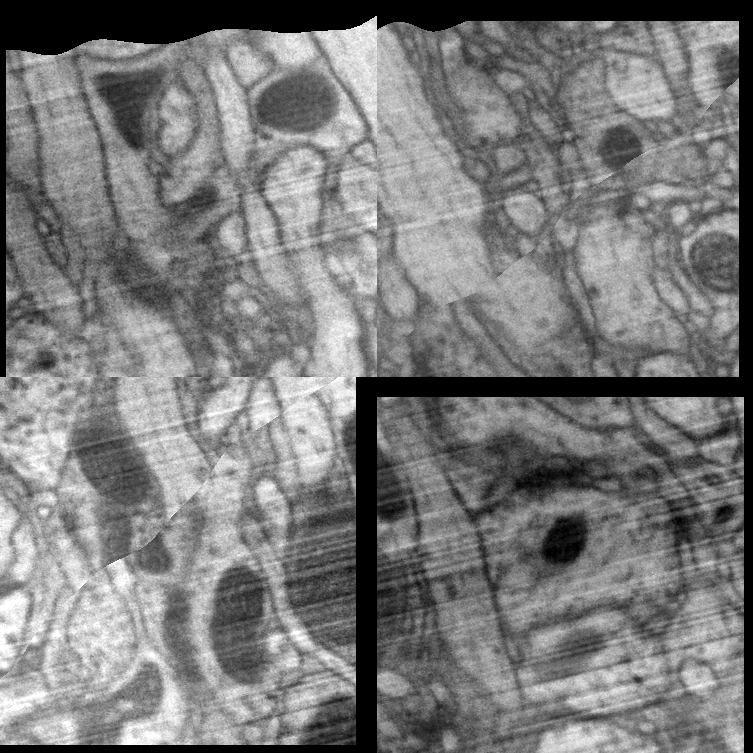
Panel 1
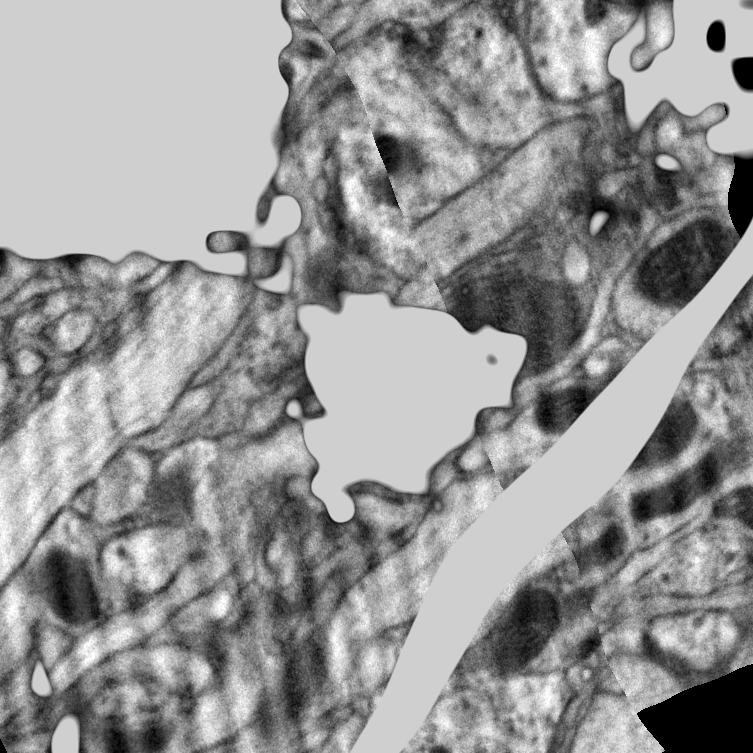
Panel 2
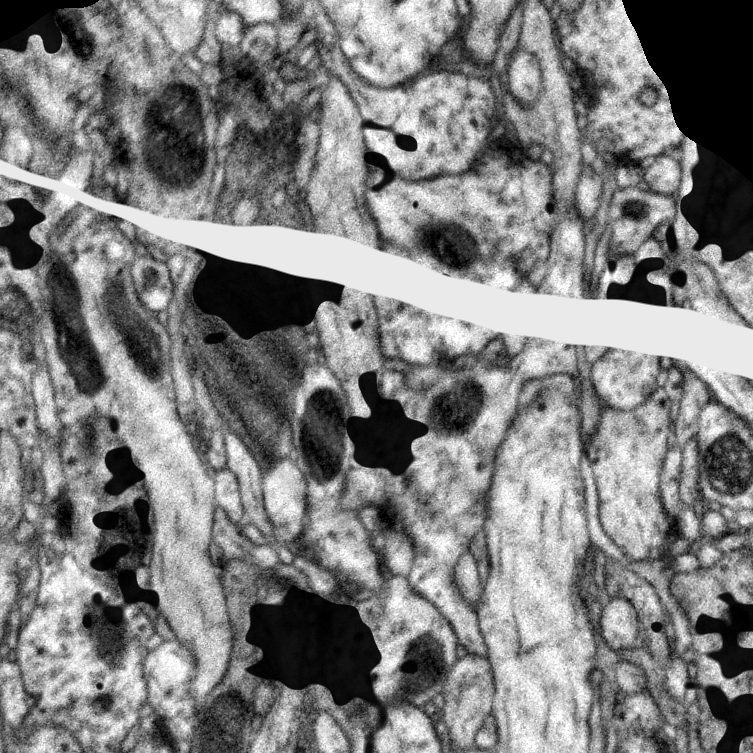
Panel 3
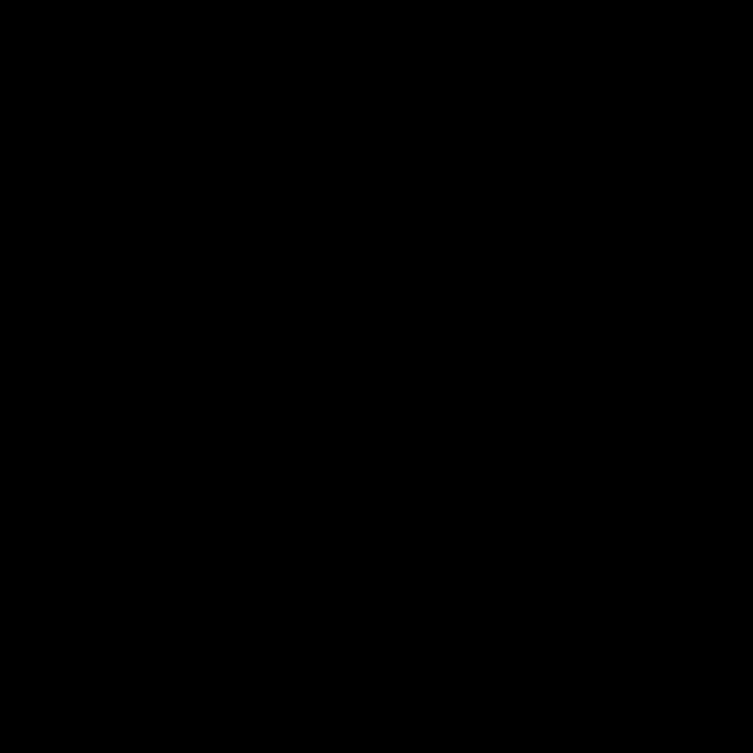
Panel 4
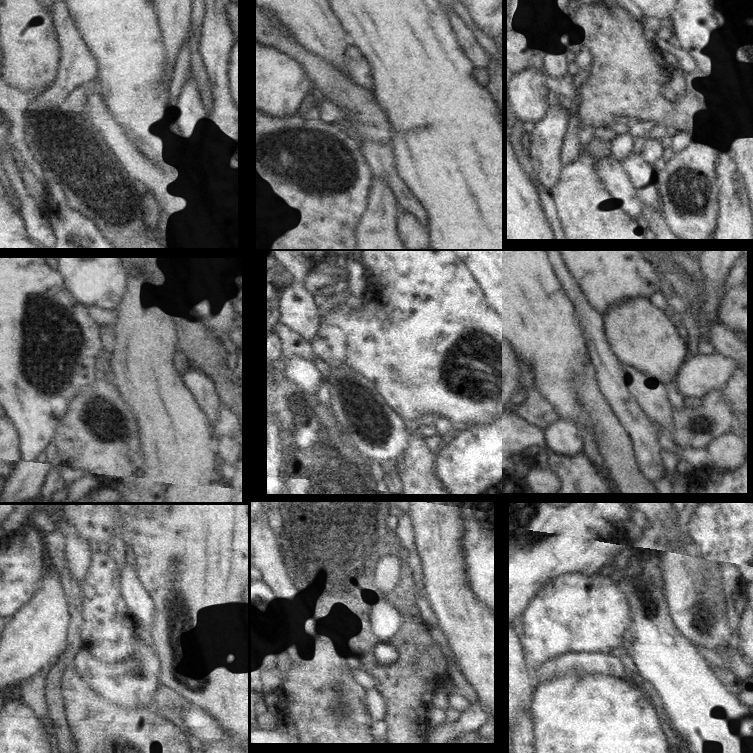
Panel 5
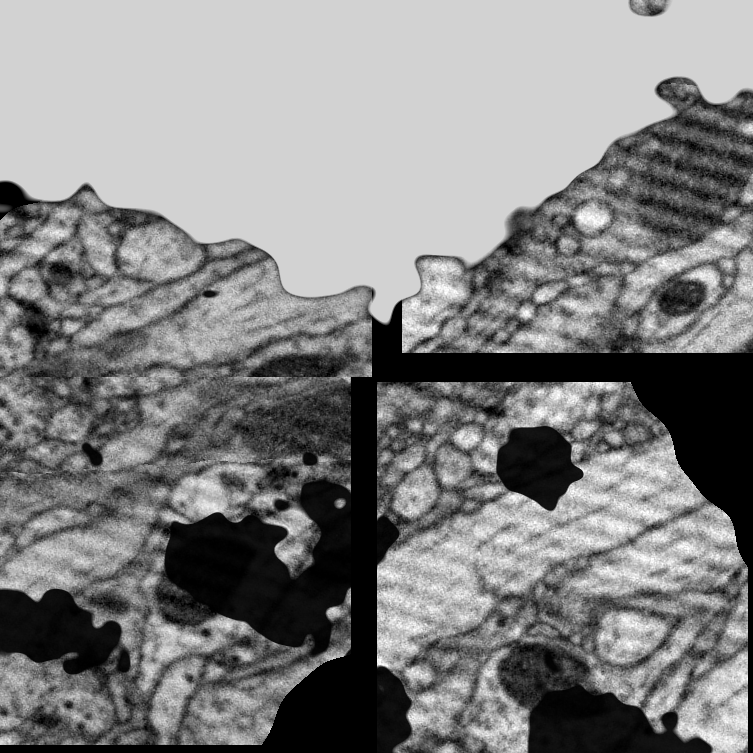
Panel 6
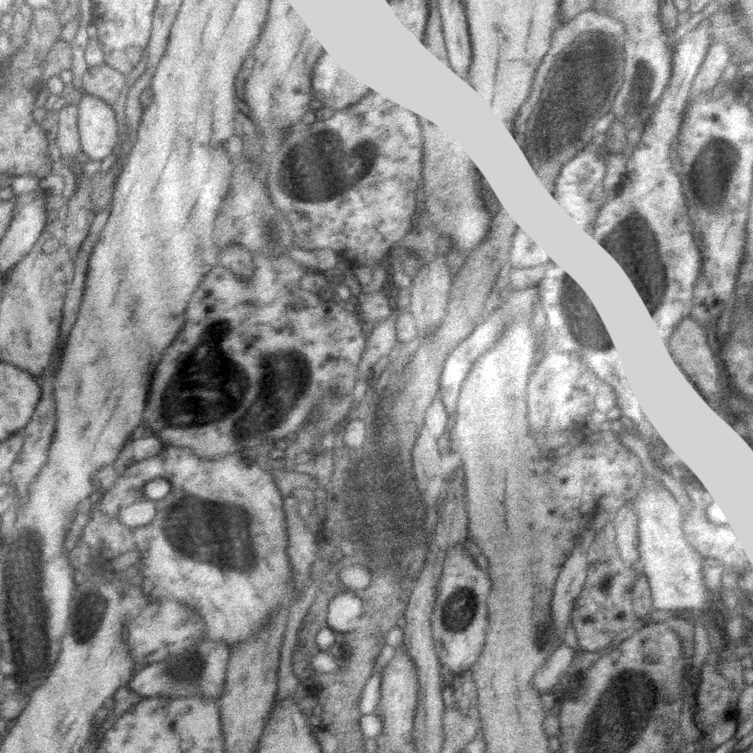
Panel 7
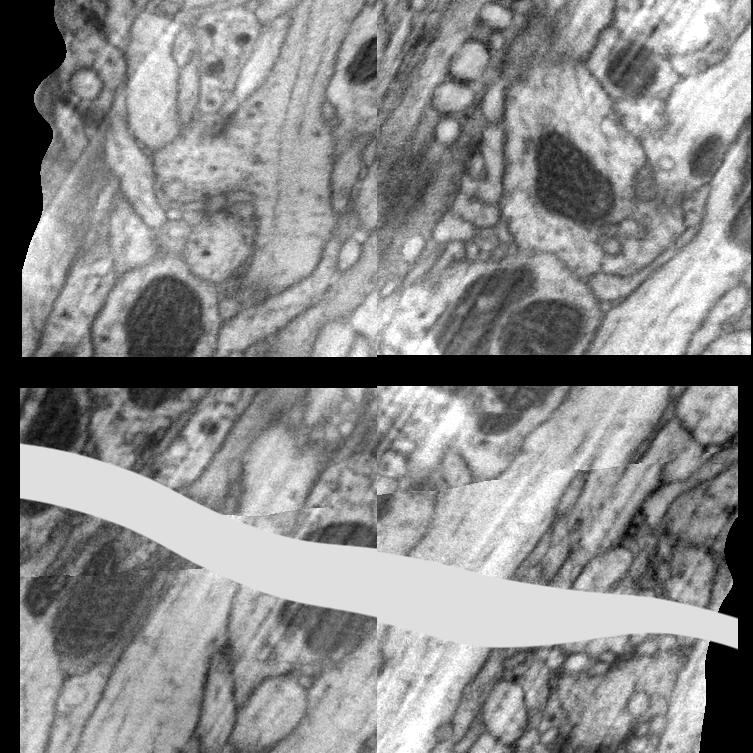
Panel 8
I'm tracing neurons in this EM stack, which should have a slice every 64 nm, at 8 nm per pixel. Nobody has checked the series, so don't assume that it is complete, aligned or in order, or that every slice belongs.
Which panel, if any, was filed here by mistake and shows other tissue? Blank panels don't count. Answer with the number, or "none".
none

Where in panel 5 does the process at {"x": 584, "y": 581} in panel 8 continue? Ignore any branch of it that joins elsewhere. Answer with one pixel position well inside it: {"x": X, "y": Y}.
{"x": 610, "y": 171}

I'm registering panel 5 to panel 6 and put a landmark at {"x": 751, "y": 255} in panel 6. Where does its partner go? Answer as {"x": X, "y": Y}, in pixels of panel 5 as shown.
{"x": 241, "y": 559}

